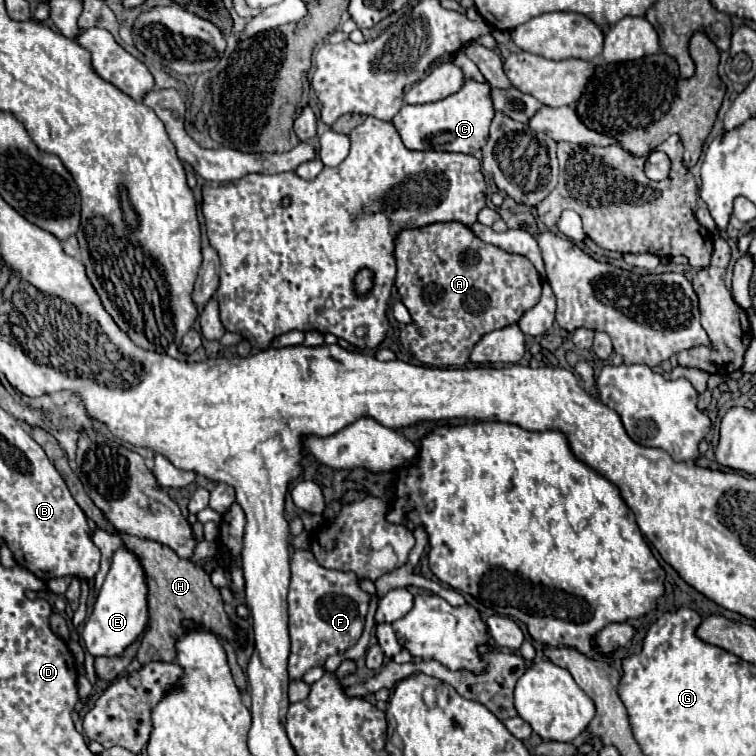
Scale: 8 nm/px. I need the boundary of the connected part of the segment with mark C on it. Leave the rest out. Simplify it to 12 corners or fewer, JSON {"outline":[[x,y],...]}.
{"outline":[[467,81],[393,125],[411,151],[475,153],[489,135],[489,83]]}

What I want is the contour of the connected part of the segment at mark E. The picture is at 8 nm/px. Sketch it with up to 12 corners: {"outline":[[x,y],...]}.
{"outline":[[121,547],[83,629],[119,657],[147,625],[145,575]]}

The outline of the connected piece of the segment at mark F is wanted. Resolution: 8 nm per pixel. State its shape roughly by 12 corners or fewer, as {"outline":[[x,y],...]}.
{"outline":[[291,555],[289,681],[355,645],[371,595]]}

